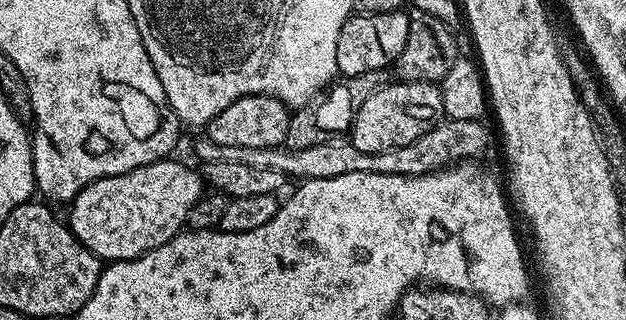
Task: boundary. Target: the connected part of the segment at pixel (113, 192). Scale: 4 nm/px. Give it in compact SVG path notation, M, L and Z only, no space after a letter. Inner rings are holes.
M175 157L158 159L155 163L141 165L129 173L95 179L87 187L82 187L77 197L69 204L69 226L77 241L81 241L81 245L85 245L85 249L92 251L98 259L135 259L138 255L149 253L180 234L189 217L189 209L193 209L193 205L204 194L205 184L198 170L190 171L185 164L178 163Z

